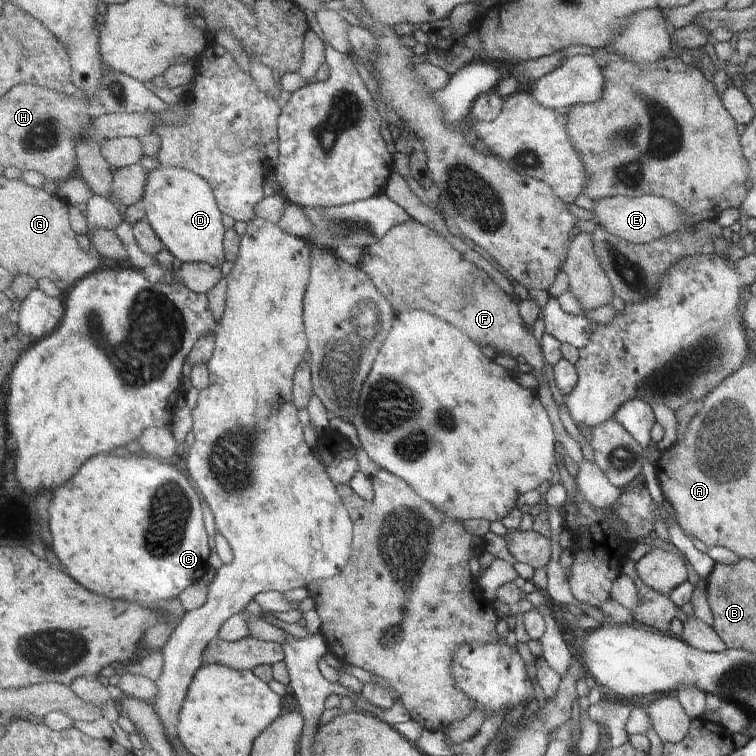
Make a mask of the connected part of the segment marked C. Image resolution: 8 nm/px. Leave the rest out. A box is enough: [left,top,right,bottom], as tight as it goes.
[50,455,211,605]

